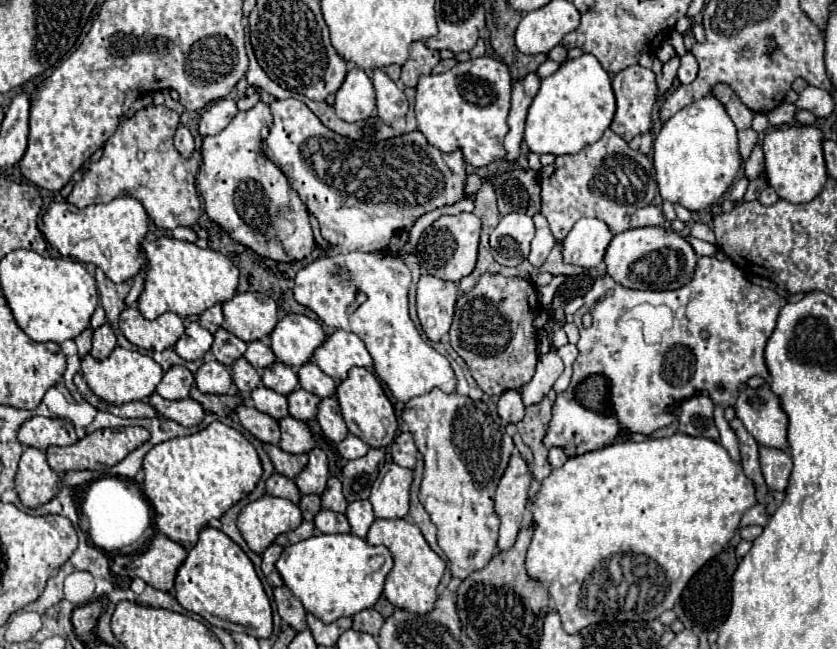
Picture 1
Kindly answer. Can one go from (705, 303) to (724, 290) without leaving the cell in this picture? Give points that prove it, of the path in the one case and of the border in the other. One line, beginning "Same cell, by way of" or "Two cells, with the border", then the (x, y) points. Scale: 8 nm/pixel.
Same cell, by way of (715, 303)

